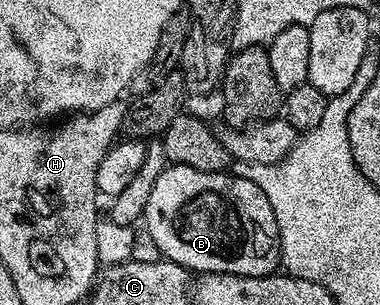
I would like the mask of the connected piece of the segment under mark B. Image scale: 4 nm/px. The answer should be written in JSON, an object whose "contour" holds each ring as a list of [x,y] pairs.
{"contour":[[[171,164],[165,165],[162,176],[158,176],[158,180],[154,180],[154,184],[146,196],[142,226],[153,237],[154,244],[158,246],[161,255],[167,261],[183,266],[189,272],[201,272],[203,274],[234,273],[241,274],[242,276],[264,277],[267,274],[277,273],[278,267],[281,265],[280,233],[278,232],[278,224],[274,220],[274,208],[270,208],[270,200],[264,195],[262,188],[258,188],[258,184],[254,184],[249,178],[237,178],[231,172],[211,174],[210,172],[198,172],[198,168],[186,168],[185,166],[174,166]]]}

